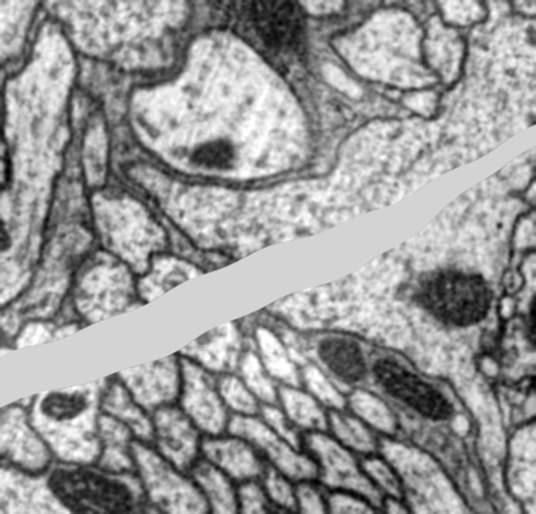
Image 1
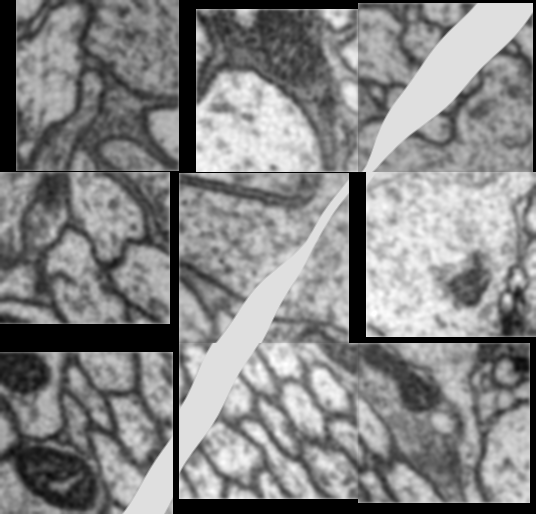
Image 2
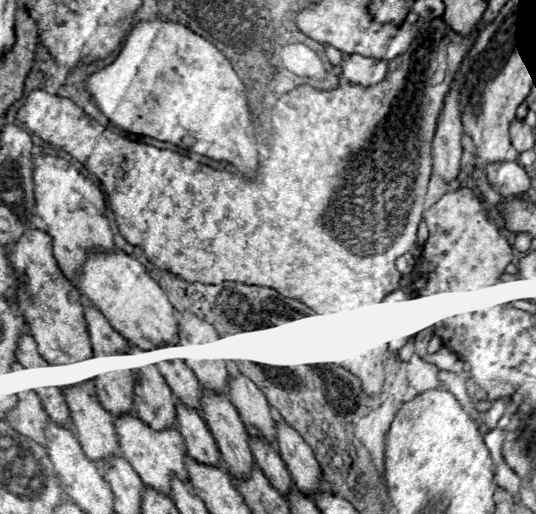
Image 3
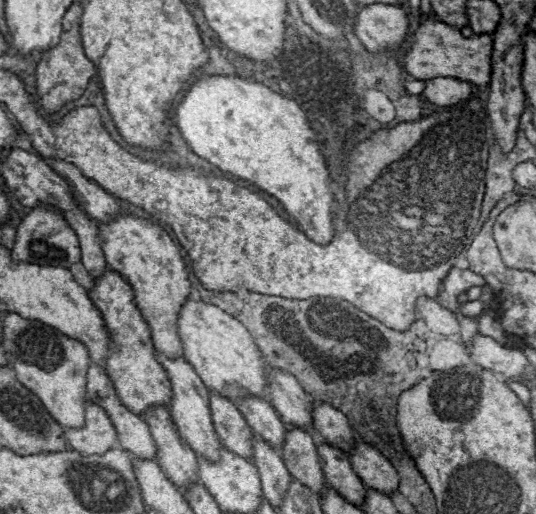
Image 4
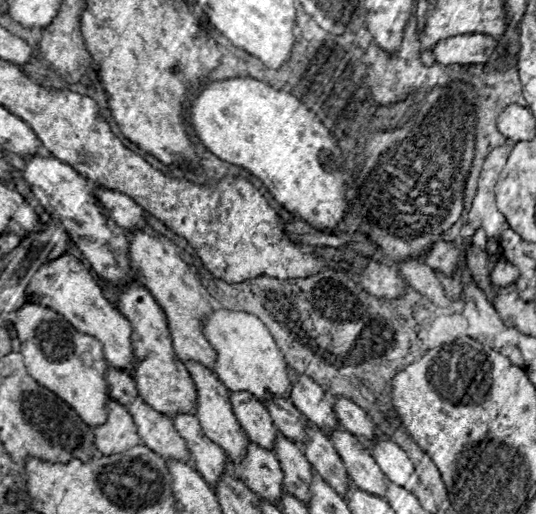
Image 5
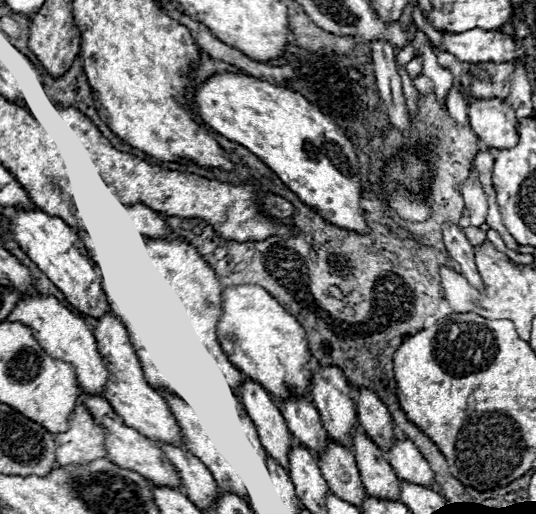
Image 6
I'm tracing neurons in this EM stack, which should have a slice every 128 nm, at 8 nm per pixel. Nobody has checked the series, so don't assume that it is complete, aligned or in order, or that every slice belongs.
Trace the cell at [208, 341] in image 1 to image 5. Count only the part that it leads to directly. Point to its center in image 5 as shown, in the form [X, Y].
[247, 360]

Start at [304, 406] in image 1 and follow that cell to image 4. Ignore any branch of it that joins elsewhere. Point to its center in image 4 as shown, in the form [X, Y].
[300, 455]

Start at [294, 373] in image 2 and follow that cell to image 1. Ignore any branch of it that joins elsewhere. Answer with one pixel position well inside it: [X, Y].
[273, 354]

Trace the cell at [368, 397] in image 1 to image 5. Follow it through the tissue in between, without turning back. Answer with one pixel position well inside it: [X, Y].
[396, 466]

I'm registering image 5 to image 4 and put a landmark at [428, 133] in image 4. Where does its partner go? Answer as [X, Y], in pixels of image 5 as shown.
[429, 96]

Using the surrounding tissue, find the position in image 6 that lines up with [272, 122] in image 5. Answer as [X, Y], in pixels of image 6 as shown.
[265, 103]

